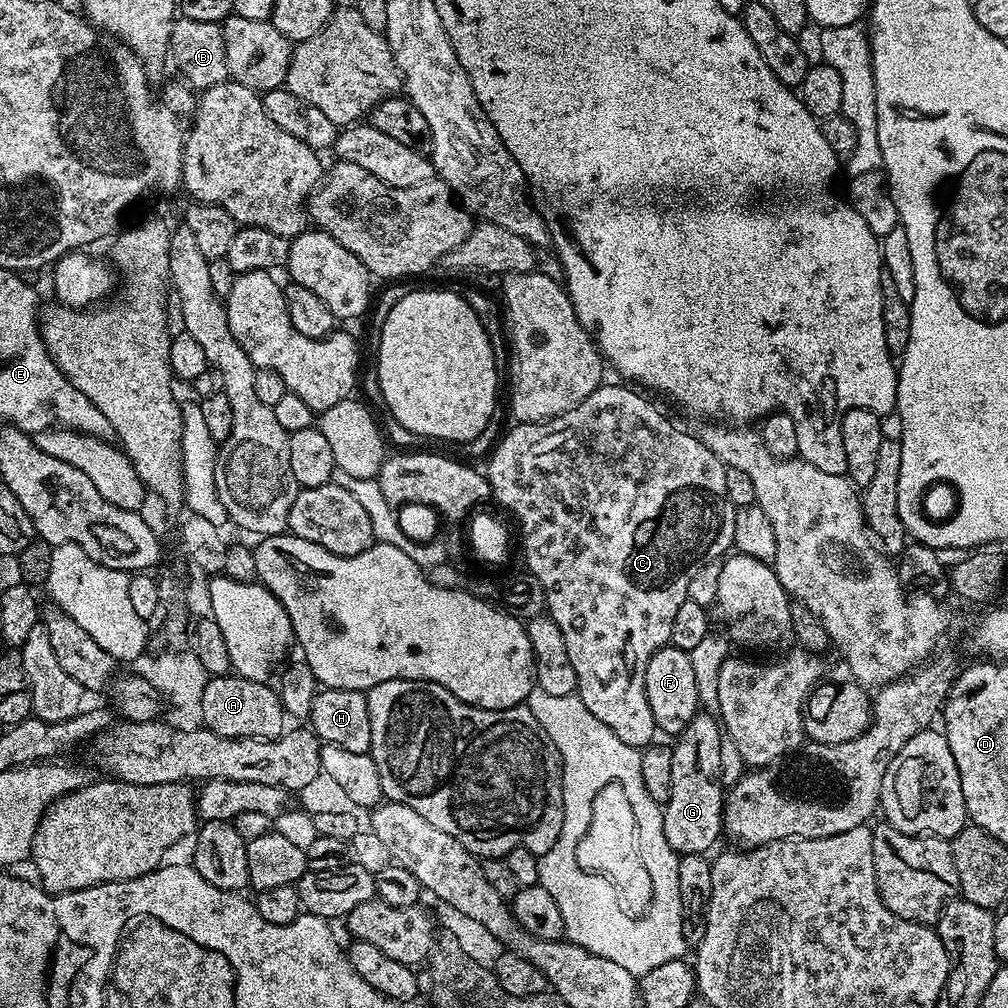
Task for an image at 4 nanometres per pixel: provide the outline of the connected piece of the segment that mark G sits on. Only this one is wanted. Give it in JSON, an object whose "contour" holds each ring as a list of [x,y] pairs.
{"contour":[[[697,714],[687,730],[675,737],[671,745],[670,794],[662,807],[666,842],[670,842],[670,846],[680,856],[711,853],[716,839],[721,839],[726,795],[726,789],[719,780],[721,743],[722,726],[717,717]]]}

